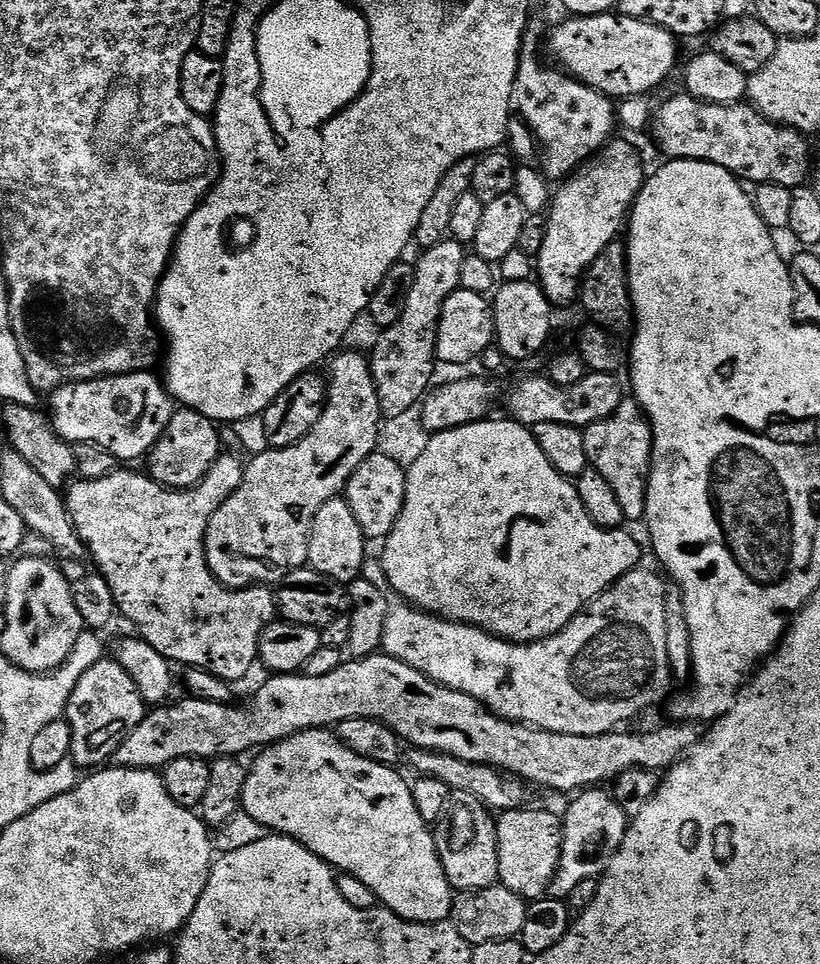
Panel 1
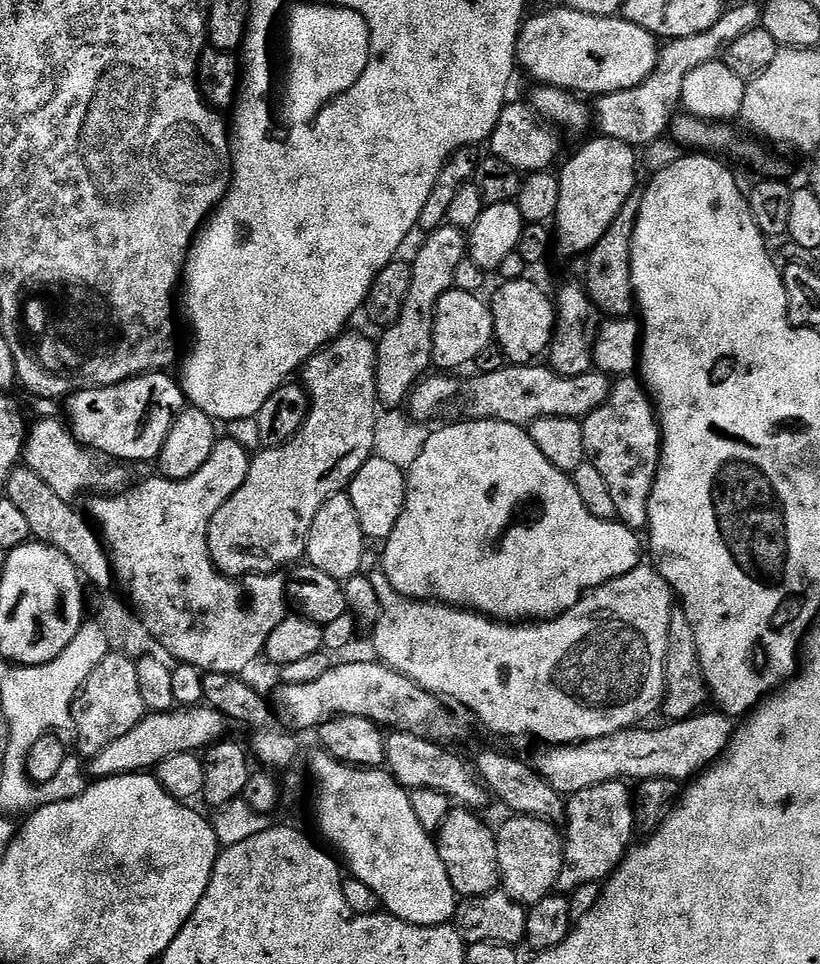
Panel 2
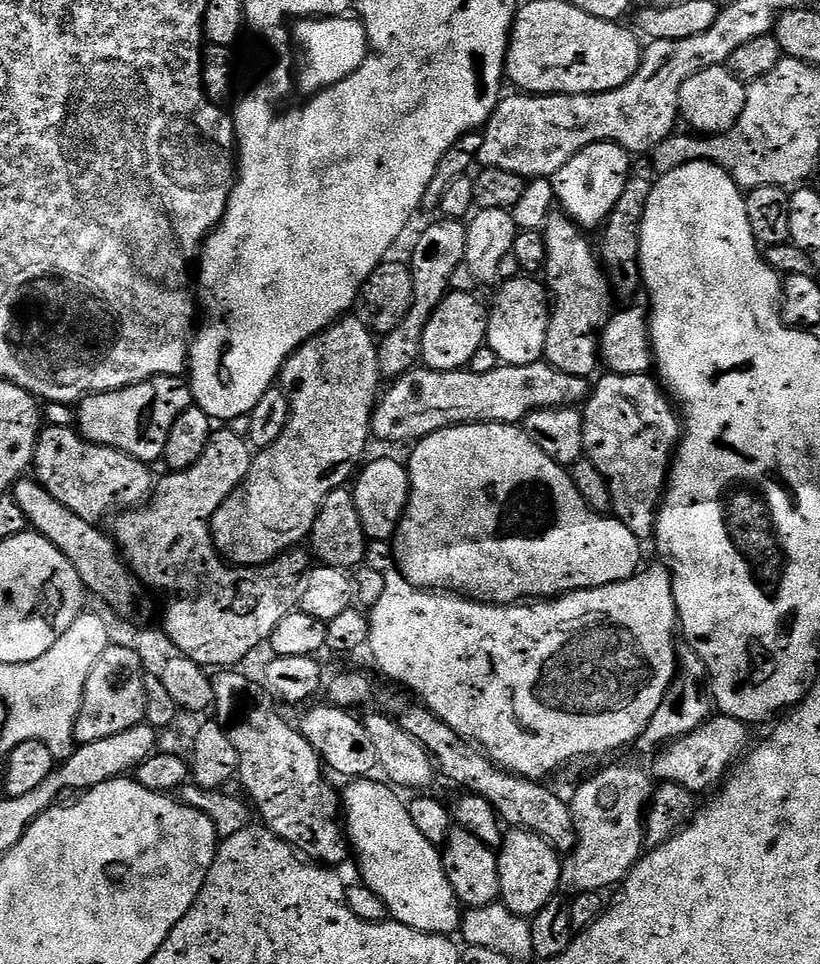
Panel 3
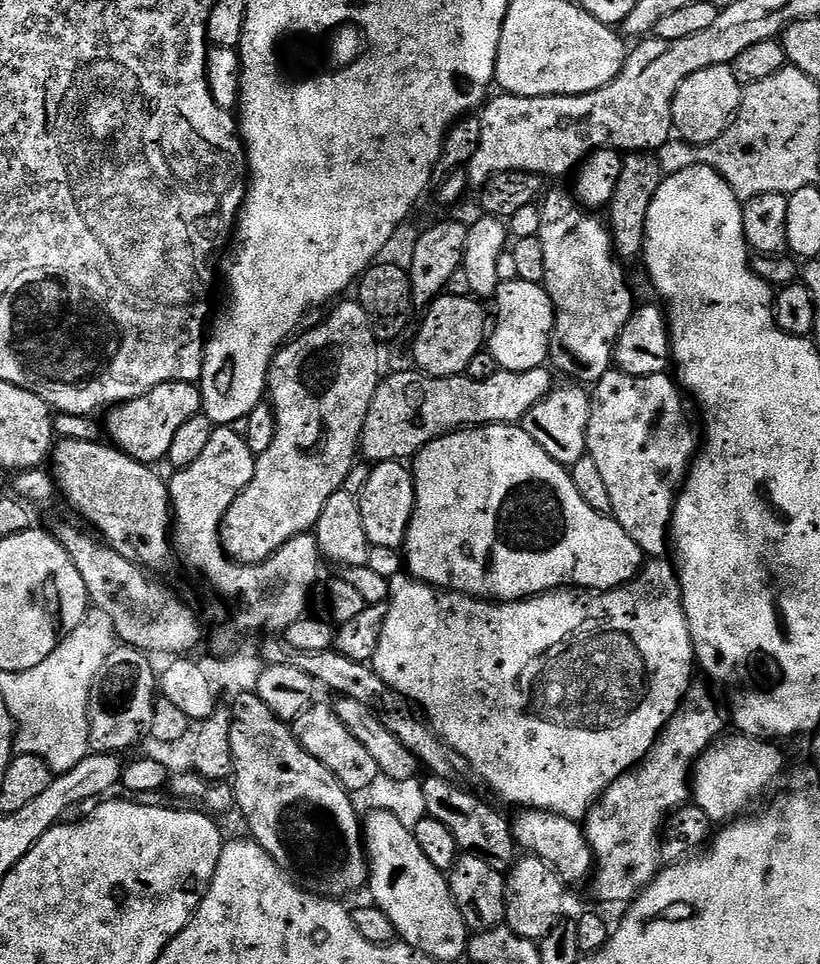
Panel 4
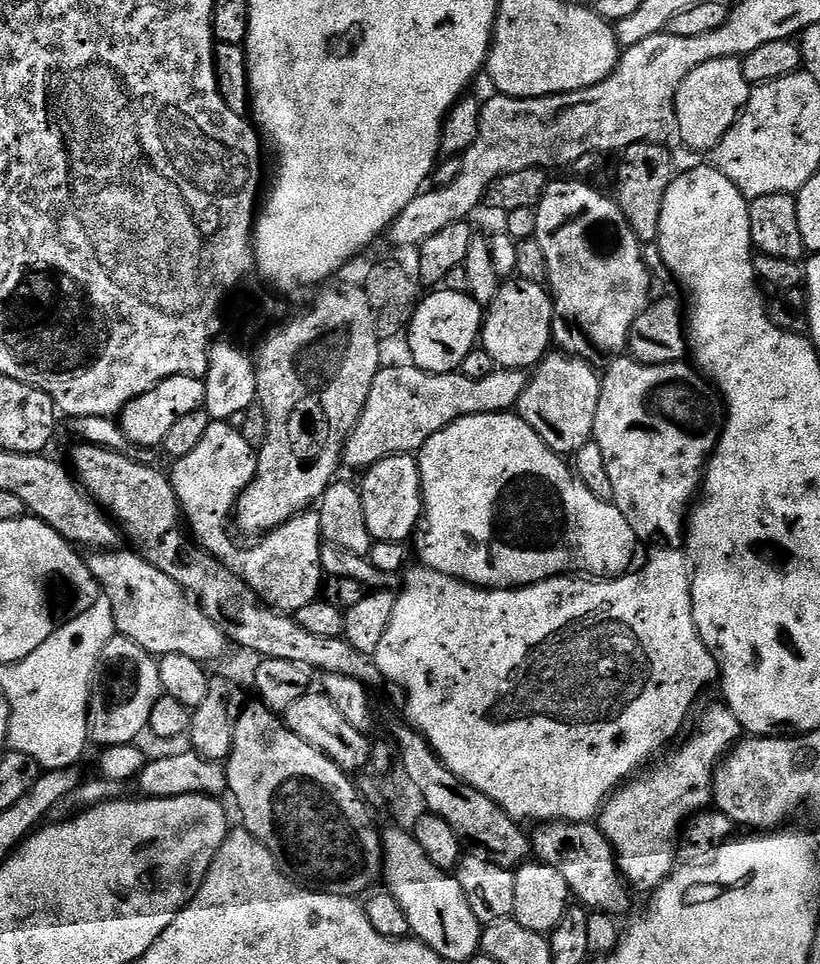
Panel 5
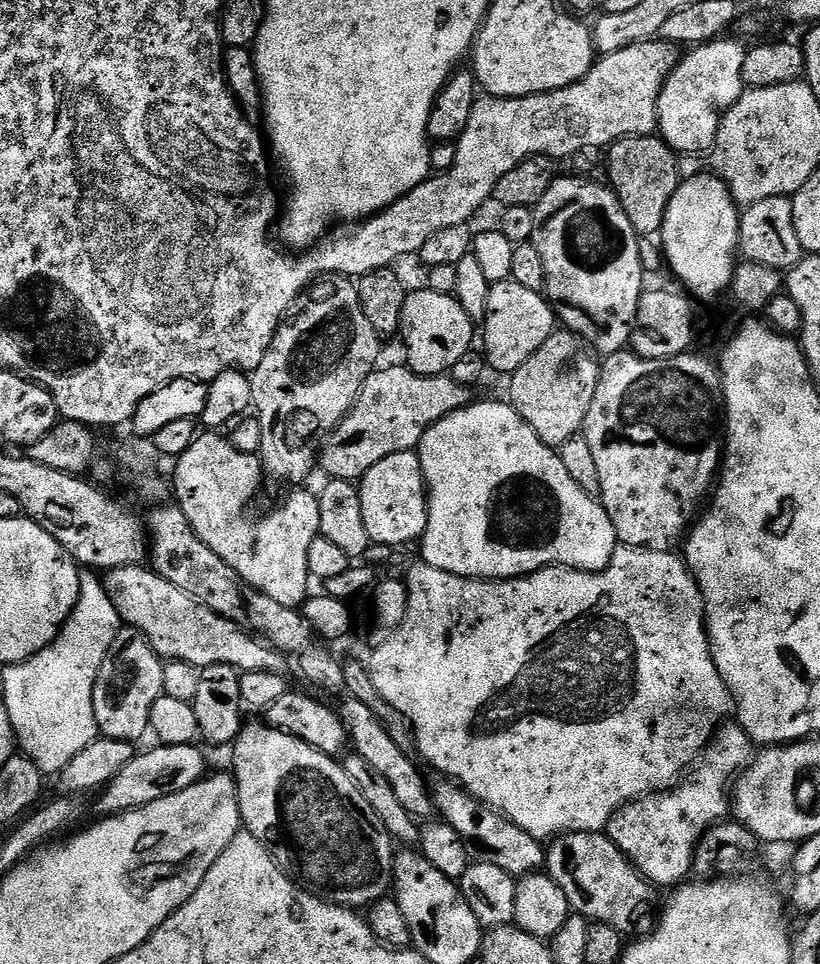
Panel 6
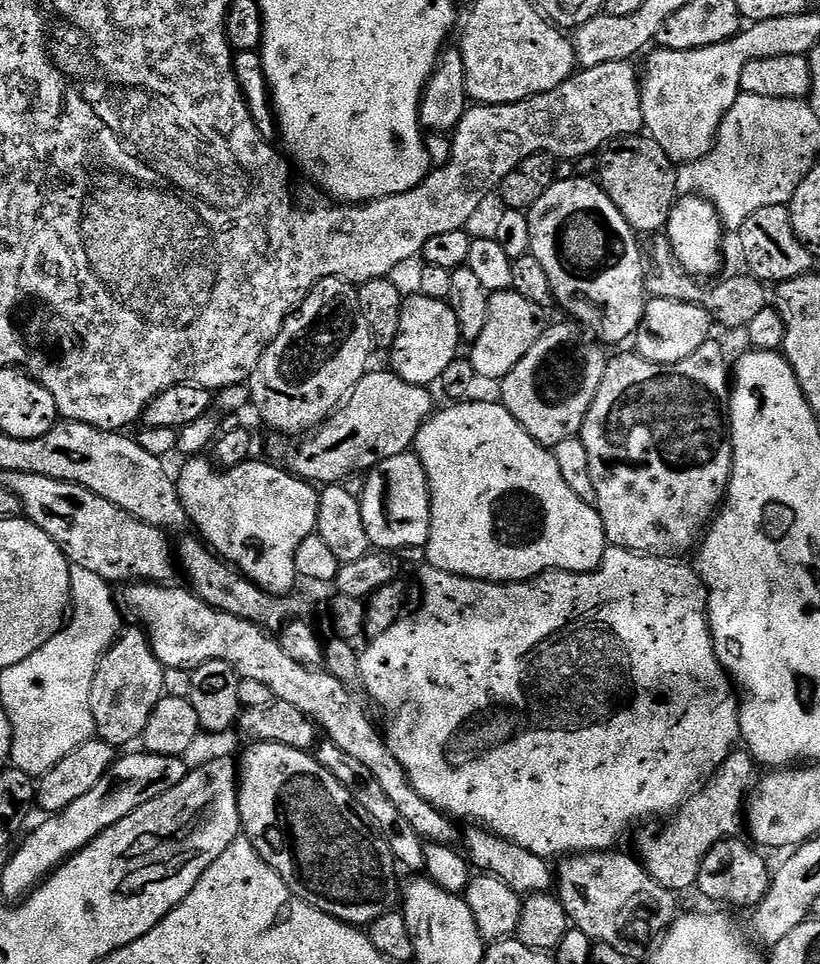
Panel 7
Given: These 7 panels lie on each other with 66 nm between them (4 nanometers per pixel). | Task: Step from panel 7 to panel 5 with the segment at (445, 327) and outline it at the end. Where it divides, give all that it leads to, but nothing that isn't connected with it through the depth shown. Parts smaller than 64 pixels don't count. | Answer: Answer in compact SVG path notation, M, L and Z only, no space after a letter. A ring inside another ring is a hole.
M432 290L429 296L419 297L408 321L408 352L411 363L423 372L446 374L460 370L463 360L477 347L482 336L485 309L465 292Z

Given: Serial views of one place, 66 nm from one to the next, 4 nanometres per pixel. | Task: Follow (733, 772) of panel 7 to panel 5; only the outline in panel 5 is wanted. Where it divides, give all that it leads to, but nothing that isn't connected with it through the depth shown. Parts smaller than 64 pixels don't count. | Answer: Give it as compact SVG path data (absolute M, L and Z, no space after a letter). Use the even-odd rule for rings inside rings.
M719 707L712 708L705 714L702 728L697 730L693 740L678 749L669 760L664 760L661 764L653 763L647 770L633 775L627 782L619 785L604 801L598 813L598 827L601 834L610 842L612 852L616 855L616 867L633 889L655 890L667 876L672 875L678 864L676 835L680 832L680 823L684 819L685 823L693 814L705 811L712 804L712 773L717 763L724 759L729 749L742 736L742 729L736 720L736 715L729 712L727 707Z

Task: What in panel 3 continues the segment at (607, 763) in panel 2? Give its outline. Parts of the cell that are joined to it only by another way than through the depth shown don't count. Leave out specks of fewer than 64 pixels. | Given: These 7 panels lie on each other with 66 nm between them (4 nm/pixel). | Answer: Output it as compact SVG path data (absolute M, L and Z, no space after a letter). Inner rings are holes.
M723 714L713 715L712 719L704 721L688 736L681 736L671 741L665 747L668 749L653 762L652 768L650 767L651 775L657 781L676 784L686 792L711 793L733 771L737 761L745 755L749 747L748 732L749 729L740 720Z

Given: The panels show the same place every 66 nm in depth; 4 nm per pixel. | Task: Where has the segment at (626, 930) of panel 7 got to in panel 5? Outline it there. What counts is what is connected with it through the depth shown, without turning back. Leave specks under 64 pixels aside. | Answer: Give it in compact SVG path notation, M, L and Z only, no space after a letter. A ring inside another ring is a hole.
M550 820L539 825L540 828L530 836L530 848L539 863L550 866L566 878L566 886L573 897L576 896L583 907L594 912L608 912L619 917L628 908L629 885L619 868L616 855L599 827L592 822L575 820Z

